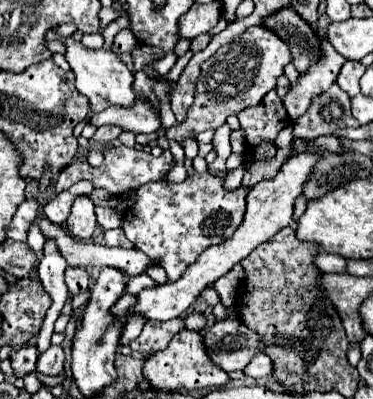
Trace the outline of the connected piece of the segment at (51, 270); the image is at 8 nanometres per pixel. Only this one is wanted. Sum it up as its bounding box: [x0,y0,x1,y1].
[37,239,69,353]

